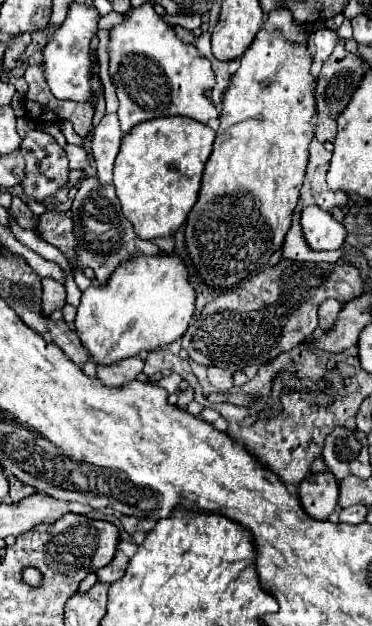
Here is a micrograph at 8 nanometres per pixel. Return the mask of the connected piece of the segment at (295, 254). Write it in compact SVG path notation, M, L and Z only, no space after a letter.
M299 208L293 214L293 226L285 236L285 244L283 244L283 258L287 260L301 260L301 262L331 262L335 264L339 258L345 256L343 250L333 250L333 252L311 252L301 236L301 228L299 228Z

